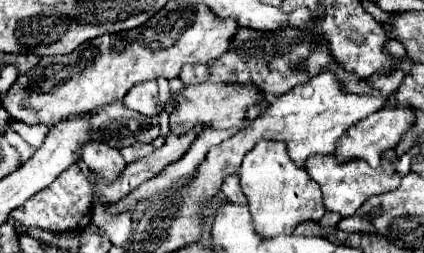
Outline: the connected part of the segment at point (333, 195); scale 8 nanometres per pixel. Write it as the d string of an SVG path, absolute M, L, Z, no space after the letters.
M394 151L386 153L384 165L380 169L372 169L366 161L350 159L350 161L338 161L336 155L312 155L306 161L308 175L322 187L322 197L326 211L336 211L342 217L350 217L358 211L358 207L372 195L386 193L390 189L396 189L400 185L400 177L396 175L394 167L388 165L388 159L394 159Z

